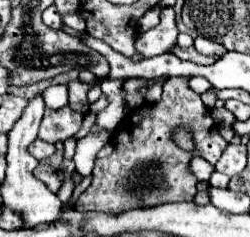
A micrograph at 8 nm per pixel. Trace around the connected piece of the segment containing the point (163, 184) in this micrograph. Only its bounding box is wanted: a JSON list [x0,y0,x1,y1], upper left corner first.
[75,77,227,213]

